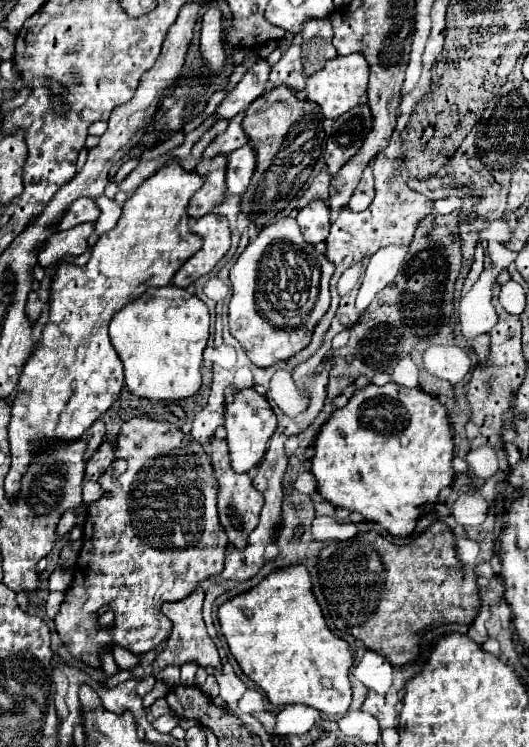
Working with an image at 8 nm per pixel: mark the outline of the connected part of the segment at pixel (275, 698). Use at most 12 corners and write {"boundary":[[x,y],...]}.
{"boundary":[[304,565],[218,607],[272,705],[344,715],[348,643]]}

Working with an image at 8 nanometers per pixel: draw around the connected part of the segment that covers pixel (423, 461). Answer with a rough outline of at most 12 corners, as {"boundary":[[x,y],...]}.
{"boundary":[[392,381],[322,425],[334,507],[412,533],[452,483],[436,397]]}

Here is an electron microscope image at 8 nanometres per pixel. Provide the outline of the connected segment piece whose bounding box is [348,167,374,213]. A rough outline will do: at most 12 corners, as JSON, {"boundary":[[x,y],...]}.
{"boundary":[[366,167],[348,207],[366,211],[374,199],[372,169]]}

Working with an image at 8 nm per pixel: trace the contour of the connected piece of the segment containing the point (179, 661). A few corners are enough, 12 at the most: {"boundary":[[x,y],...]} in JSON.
{"boundary":[[204,591],[164,603],[172,633],[152,675],[196,661],[220,669],[220,655],[202,619]]}

